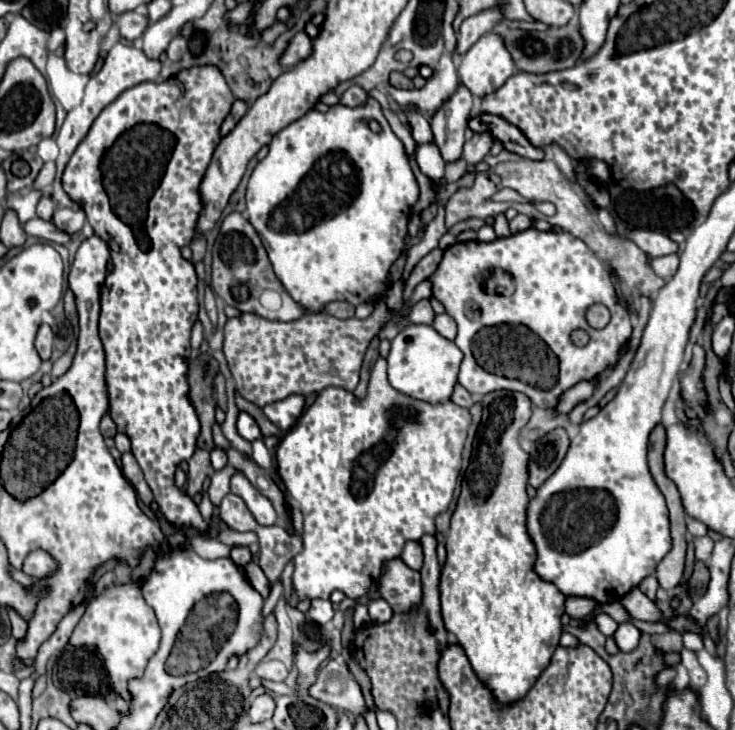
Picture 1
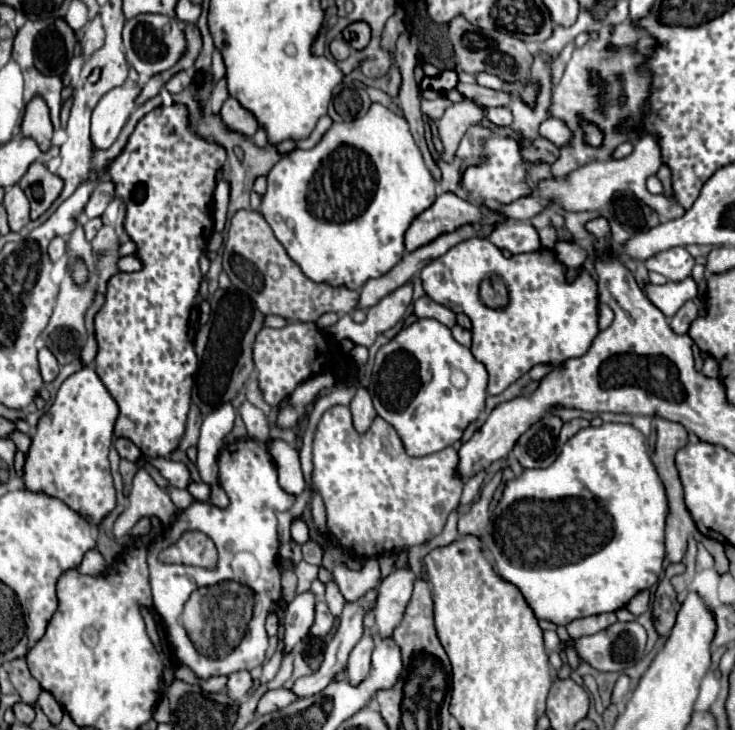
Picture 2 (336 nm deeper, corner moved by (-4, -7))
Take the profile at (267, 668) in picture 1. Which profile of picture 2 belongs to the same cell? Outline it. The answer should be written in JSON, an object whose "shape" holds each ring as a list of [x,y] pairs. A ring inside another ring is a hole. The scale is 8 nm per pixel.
{"shape":[[[238,671],[228,675],[228,689],[226,693],[236,699],[242,701],[242,697],[246,697],[246,693],[250,693],[250,689],[254,689],[254,679],[250,675],[250,671]]]}

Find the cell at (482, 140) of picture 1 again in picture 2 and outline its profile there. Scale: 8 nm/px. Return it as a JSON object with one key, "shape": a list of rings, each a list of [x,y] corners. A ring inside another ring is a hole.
{"shape":[[[500,107],[500,109],[488,109],[488,121],[492,121],[498,127],[510,127],[512,123],[512,113],[508,107]]]}

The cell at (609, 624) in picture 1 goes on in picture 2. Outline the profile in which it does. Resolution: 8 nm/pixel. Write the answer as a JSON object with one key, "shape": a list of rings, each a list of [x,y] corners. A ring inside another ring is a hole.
{"shape":[[[602,613],[602,615],[592,615],[592,617],[582,617],[572,621],[566,629],[570,633],[570,637],[578,639],[578,637],[586,637],[586,635],[594,635],[602,629],[606,629],[608,625],[616,623],[616,615],[614,613]]]}

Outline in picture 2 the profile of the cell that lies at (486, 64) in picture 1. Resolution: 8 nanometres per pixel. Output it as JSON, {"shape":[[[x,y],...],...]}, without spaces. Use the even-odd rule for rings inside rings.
{"shape":[[[466,95],[462,101],[456,101],[446,109],[442,119],[438,121],[438,131],[440,131],[442,143],[444,143],[442,157],[446,161],[452,161],[466,129],[484,119],[484,109],[486,109],[484,105],[480,105],[478,101],[474,101],[472,97],[466,97]]]}

